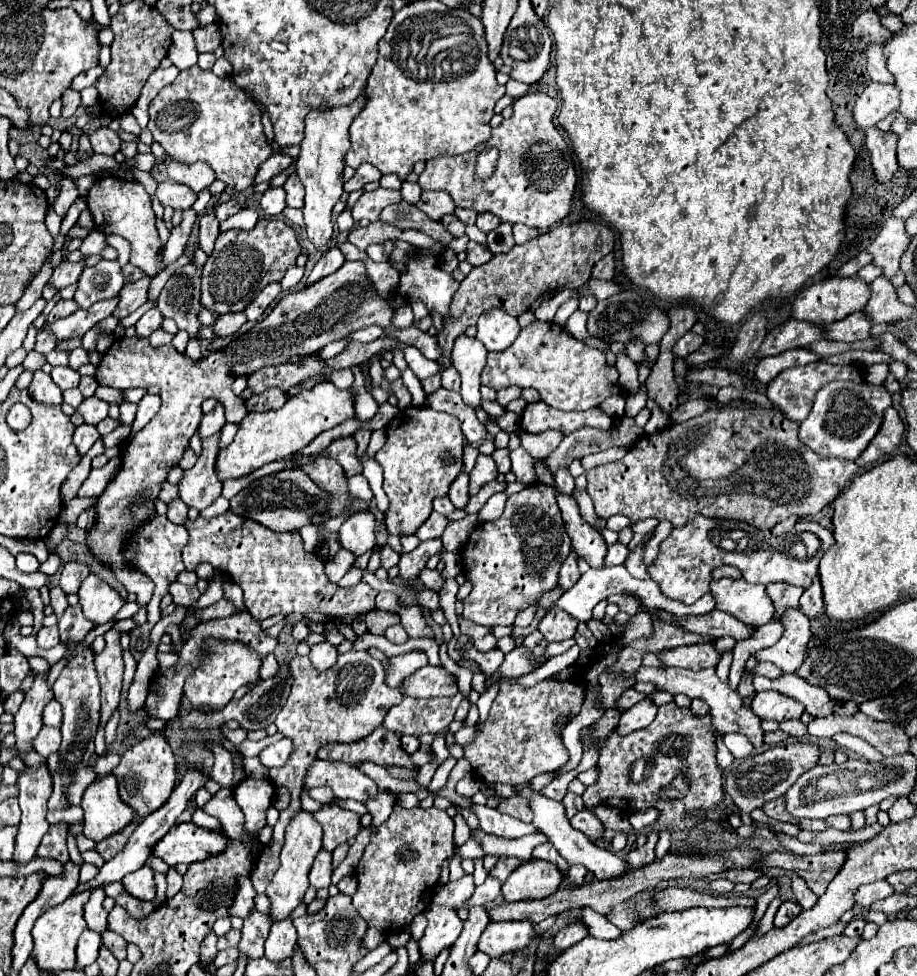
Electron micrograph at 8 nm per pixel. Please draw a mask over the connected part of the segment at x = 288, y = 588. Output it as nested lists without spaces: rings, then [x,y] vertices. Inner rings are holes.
[[[227,510],[217,518],[195,518],[183,522],[189,530],[189,544],[183,550],[183,562],[187,570],[195,570],[199,562],[209,562],[213,568],[229,572],[235,584],[243,590],[247,612],[257,620],[265,620],[273,614],[305,614],[321,612],[327,618],[345,618],[367,614],[375,608],[377,592],[359,584],[359,588],[339,588],[331,584],[323,572],[325,564],[317,554],[305,554],[303,540],[297,532],[273,532],[249,518],[241,518]]]

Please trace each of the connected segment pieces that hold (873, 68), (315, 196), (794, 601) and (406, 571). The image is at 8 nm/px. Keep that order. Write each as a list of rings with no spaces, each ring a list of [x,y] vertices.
[[[871,44],[865,50],[867,56],[867,72],[871,76],[873,82],[881,82],[881,84],[895,84],[893,74],[887,70],[887,62],[883,56],[883,44]]]
[[[365,90],[351,102],[349,106],[337,106],[333,110],[313,110],[305,118],[305,138],[301,142],[301,154],[297,158],[297,176],[305,186],[305,228],[309,240],[321,248],[331,240],[333,224],[331,224],[331,210],[339,196],[343,194],[343,158],[351,146],[349,142],[349,126],[359,110],[365,108]]]
[[[777,582],[777,584],[767,586],[767,594],[775,604],[775,614],[773,616],[775,616],[775,620],[779,620],[785,614],[785,610],[799,608],[799,598],[801,598],[803,590],[797,588],[797,586]]]
[[[435,538],[435,540],[427,540],[427,542],[421,542],[413,552],[409,554],[401,554],[401,560],[399,560],[399,578],[405,580],[405,582],[413,582],[415,578],[419,578],[421,570],[425,568],[425,562],[433,556],[433,554],[439,554],[441,552],[441,540]]]

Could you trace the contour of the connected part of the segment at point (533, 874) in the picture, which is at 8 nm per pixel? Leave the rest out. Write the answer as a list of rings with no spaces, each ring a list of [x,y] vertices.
[[[531,858],[511,872],[501,892],[507,902],[545,898],[559,888],[561,880],[563,880],[563,874],[561,870],[557,870],[557,866],[545,860]]]

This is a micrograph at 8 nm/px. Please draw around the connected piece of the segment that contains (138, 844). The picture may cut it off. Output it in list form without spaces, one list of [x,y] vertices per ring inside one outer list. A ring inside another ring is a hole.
[[[189,770],[189,772],[185,774],[183,782],[179,782],[179,784],[175,786],[175,790],[173,790],[173,794],[169,796],[167,804],[161,806],[161,810],[155,810],[153,814],[149,814],[147,818],[143,818],[141,824],[137,826],[137,830],[133,830],[133,834],[131,834],[131,838],[127,840],[125,848],[123,848],[115,858],[107,860],[93,880],[89,880],[89,882],[85,882],[85,884],[79,884],[77,890],[73,890],[73,894],[81,894],[81,892],[85,892],[85,890],[95,890],[95,888],[99,888],[99,886],[107,886],[107,884],[111,884],[111,882],[119,882],[119,880],[123,880],[127,874],[139,870],[139,868],[147,862],[147,858],[153,854],[153,846],[165,836],[165,832],[169,832],[169,828],[171,828],[173,824],[177,824],[179,814],[187,808],[187,802],[189,802],[189,798],[195,794],[195,790],[203,788],[207,780],[209,780],[209,778],[207,778],[205,774],[201,774],[201,772],[197,772],[197,770]]]

